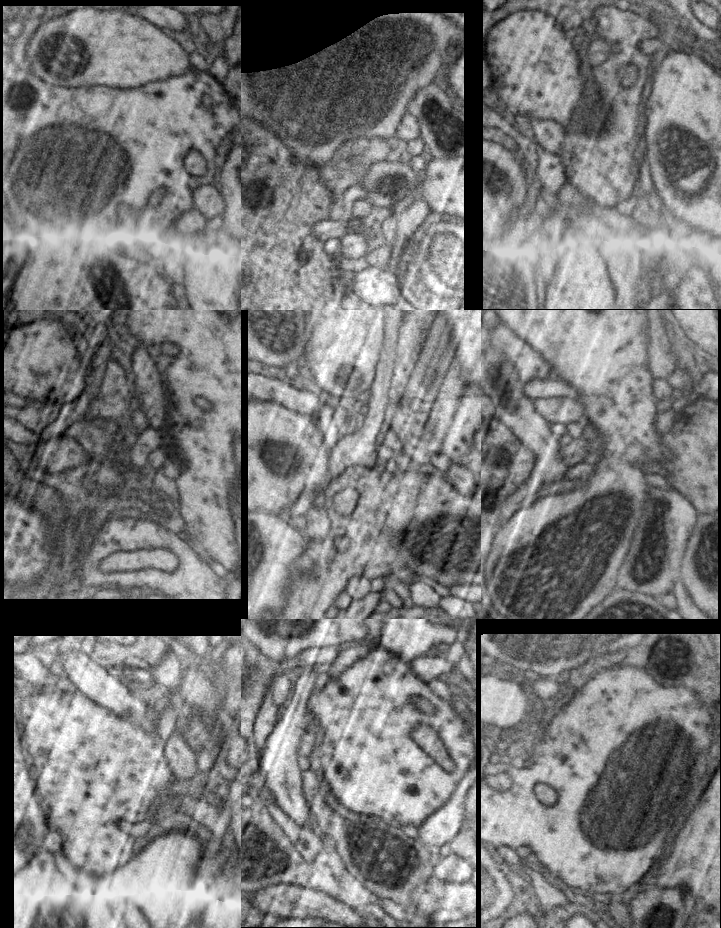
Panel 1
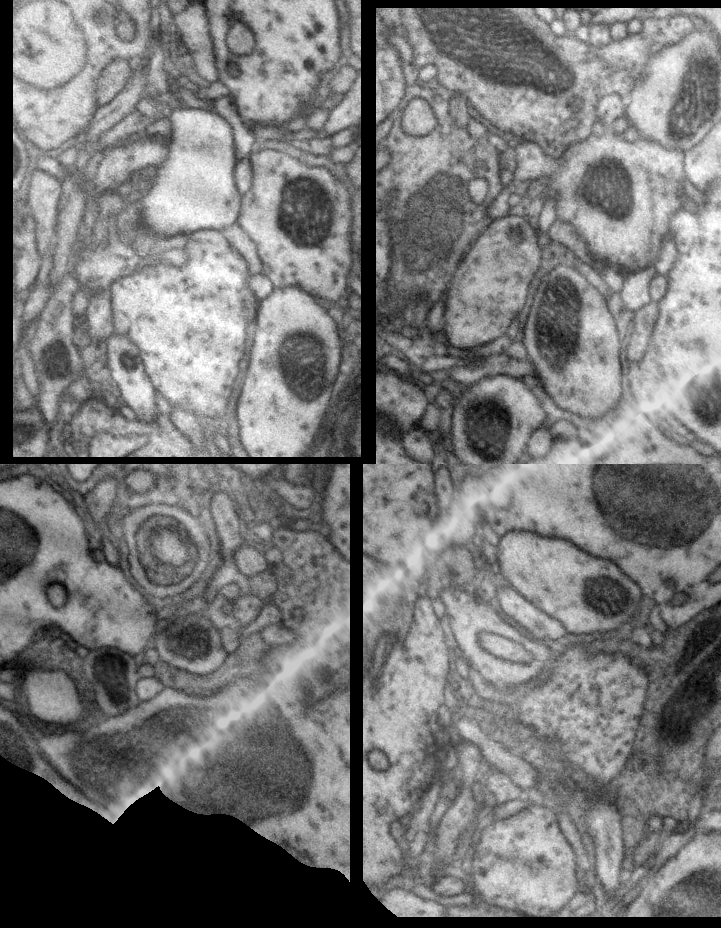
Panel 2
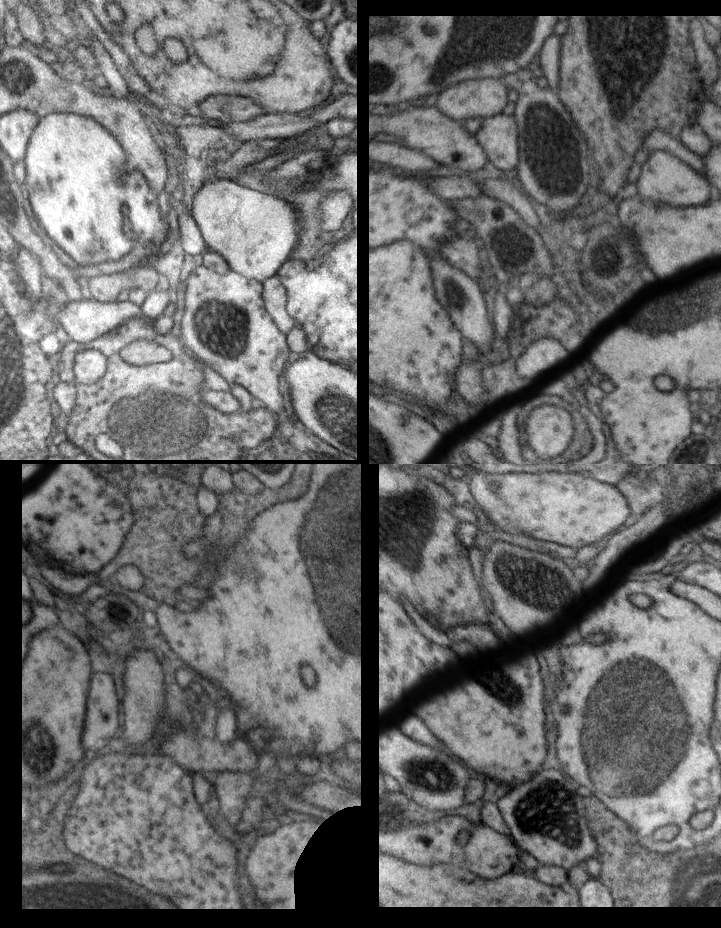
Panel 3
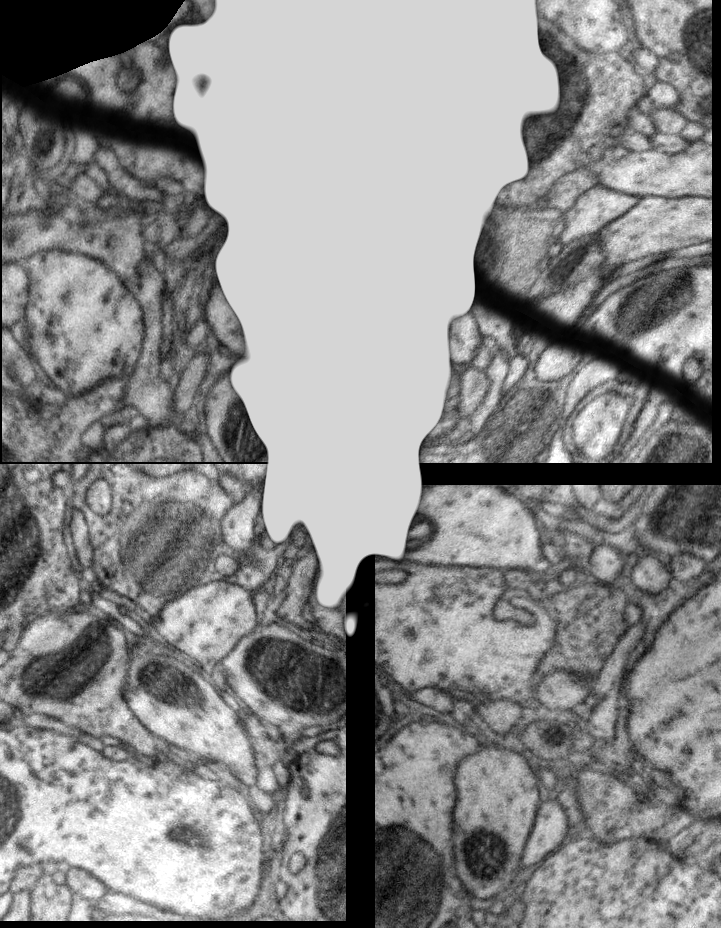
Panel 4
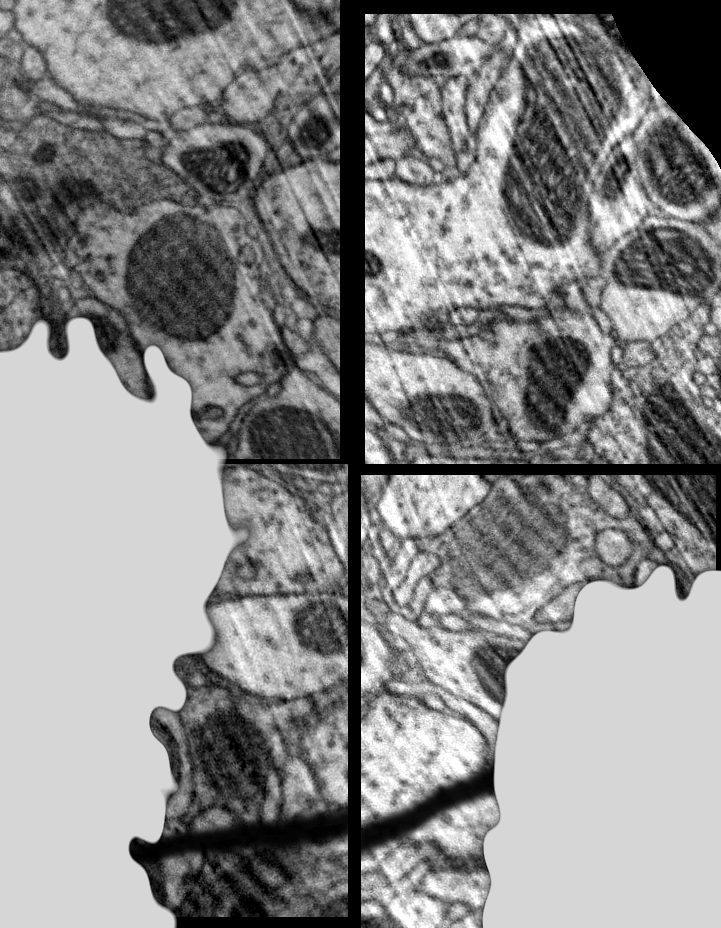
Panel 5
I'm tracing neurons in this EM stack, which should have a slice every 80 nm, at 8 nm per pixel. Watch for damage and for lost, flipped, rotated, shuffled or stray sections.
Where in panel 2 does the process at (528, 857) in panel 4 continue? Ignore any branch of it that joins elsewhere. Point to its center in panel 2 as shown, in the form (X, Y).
(515, 604)

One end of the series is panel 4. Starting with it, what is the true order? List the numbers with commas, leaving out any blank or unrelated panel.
4, 5, 3, 2, 1

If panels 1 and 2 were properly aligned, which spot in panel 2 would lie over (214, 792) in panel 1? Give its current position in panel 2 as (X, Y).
(87, 260)

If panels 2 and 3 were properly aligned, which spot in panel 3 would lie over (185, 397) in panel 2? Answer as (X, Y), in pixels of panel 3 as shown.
(452, 374)

